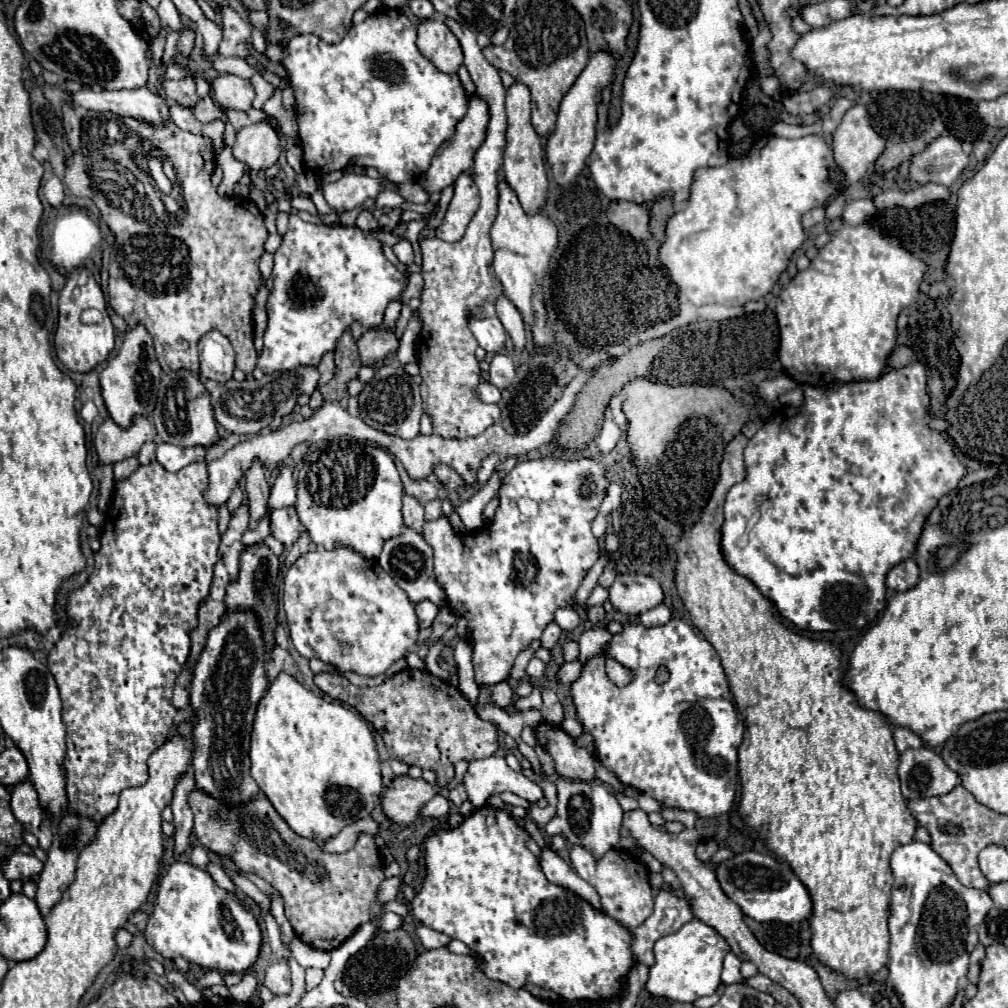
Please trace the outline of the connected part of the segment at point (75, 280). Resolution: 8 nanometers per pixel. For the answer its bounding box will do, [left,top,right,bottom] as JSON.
[54,268,114,372]

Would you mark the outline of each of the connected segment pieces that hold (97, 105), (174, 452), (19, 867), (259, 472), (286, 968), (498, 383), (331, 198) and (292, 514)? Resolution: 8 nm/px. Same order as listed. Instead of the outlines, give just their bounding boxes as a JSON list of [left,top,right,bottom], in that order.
[[72,86,170,126],[156,444,206,472],[4,852,42,880],[246,464,270,530],[264,958,292,996],[490,352,514,388],[324,174,392,212],[270,506,300,548]]

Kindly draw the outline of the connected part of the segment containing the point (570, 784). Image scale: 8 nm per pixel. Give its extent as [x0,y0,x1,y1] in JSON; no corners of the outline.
[544,778,622,856]

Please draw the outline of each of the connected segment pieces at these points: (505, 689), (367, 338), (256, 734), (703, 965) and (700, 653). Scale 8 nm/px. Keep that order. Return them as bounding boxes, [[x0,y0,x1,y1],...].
[[492,682,514,708],[358,330,398,366],[250,674,384,842],[645,918,728,1002],[570,618,742,818]]

